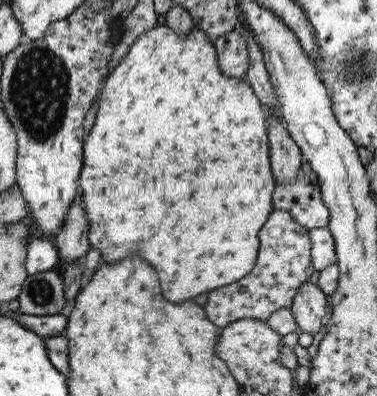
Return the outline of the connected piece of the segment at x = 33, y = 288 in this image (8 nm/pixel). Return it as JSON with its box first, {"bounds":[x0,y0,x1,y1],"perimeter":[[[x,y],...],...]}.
{"bounds":[17,270,65,316],"perimeter":[[[56,270],[28,275],[17,296],[18,312],[31,316],[59,315],[65,309],[61,275]]]}

